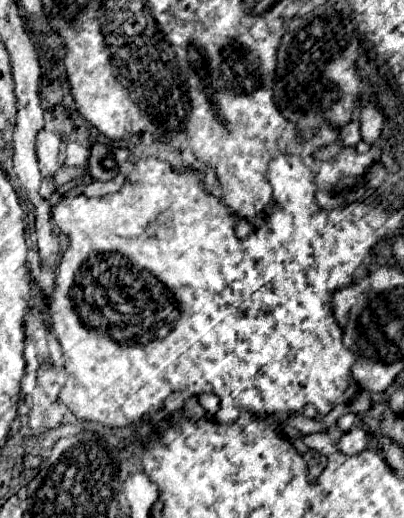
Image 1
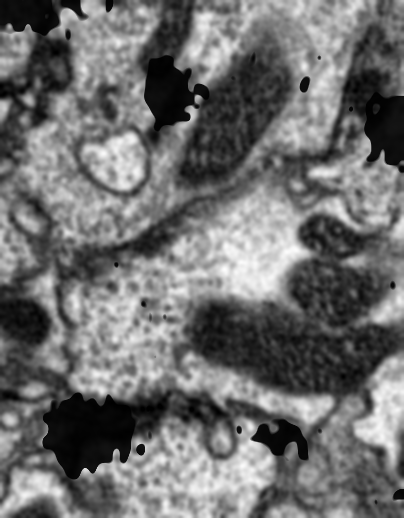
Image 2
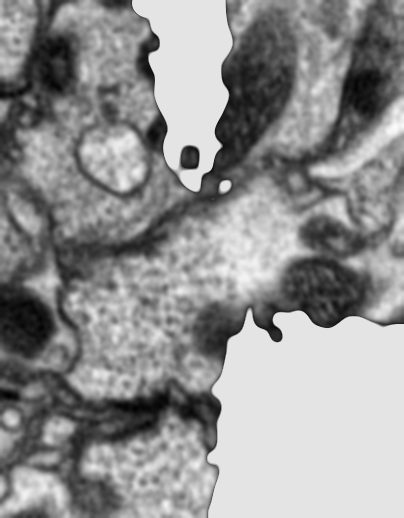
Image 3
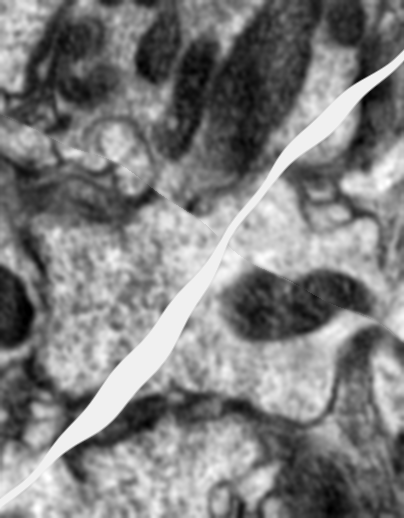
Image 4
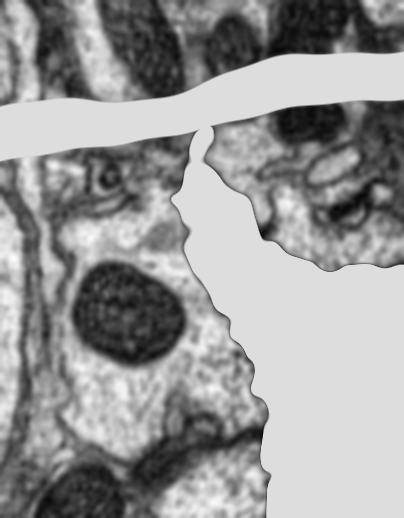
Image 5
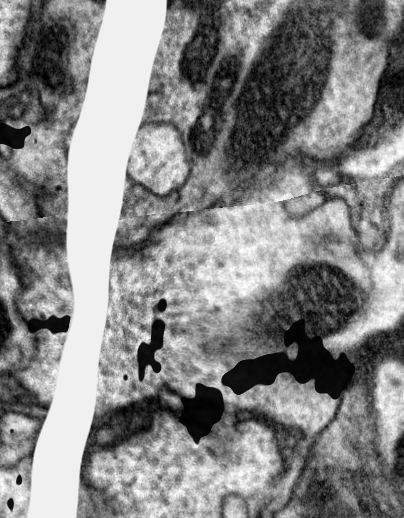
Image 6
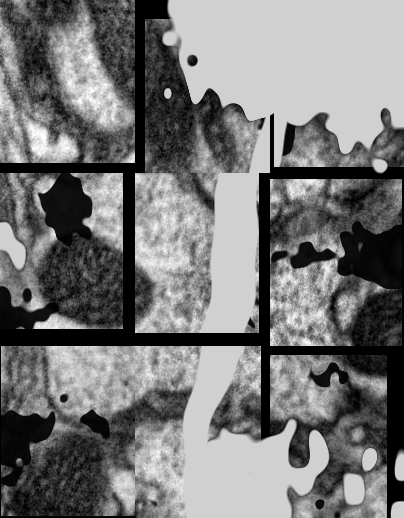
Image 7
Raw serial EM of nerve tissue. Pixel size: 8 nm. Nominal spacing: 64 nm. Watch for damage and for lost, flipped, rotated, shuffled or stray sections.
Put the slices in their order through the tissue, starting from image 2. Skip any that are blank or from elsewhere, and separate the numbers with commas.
2, 3, 6, 4, 7, 1, 5

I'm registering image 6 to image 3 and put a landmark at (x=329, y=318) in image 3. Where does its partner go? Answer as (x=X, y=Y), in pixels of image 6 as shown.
(x=335, y=325)

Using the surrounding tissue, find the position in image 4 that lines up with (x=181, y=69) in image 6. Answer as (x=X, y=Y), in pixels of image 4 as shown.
(x=137, y=62)

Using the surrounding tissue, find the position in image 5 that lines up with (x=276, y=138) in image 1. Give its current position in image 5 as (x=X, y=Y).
(x=278, y=158)

